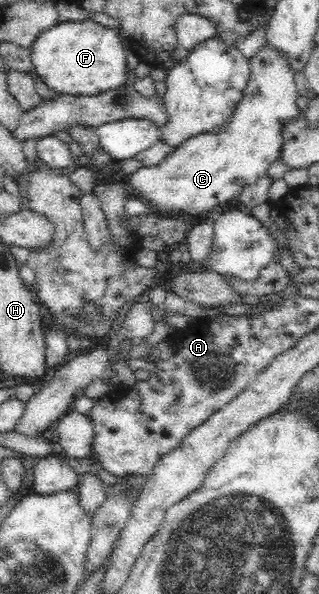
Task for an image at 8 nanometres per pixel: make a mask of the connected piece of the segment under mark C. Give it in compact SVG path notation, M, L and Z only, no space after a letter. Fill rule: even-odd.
M267 43L249 59L249 68L251 76L242 98L232 110L232 114L220 124L220 128L200 132L188 138L186 142L175 148L175 153L172 153L158 166L142 166L134 171L127 177L126 182L133 197L148 202L150 209L160 214L174 212L188 217L197 217L205 211L215 214L225 203L238 199L246 186L257 183L266 175L269 166L278 160L280 150L282 150L282 126L300 115L297 107L299 95L294 83L296 71L292 69L287 56L281 50Z

